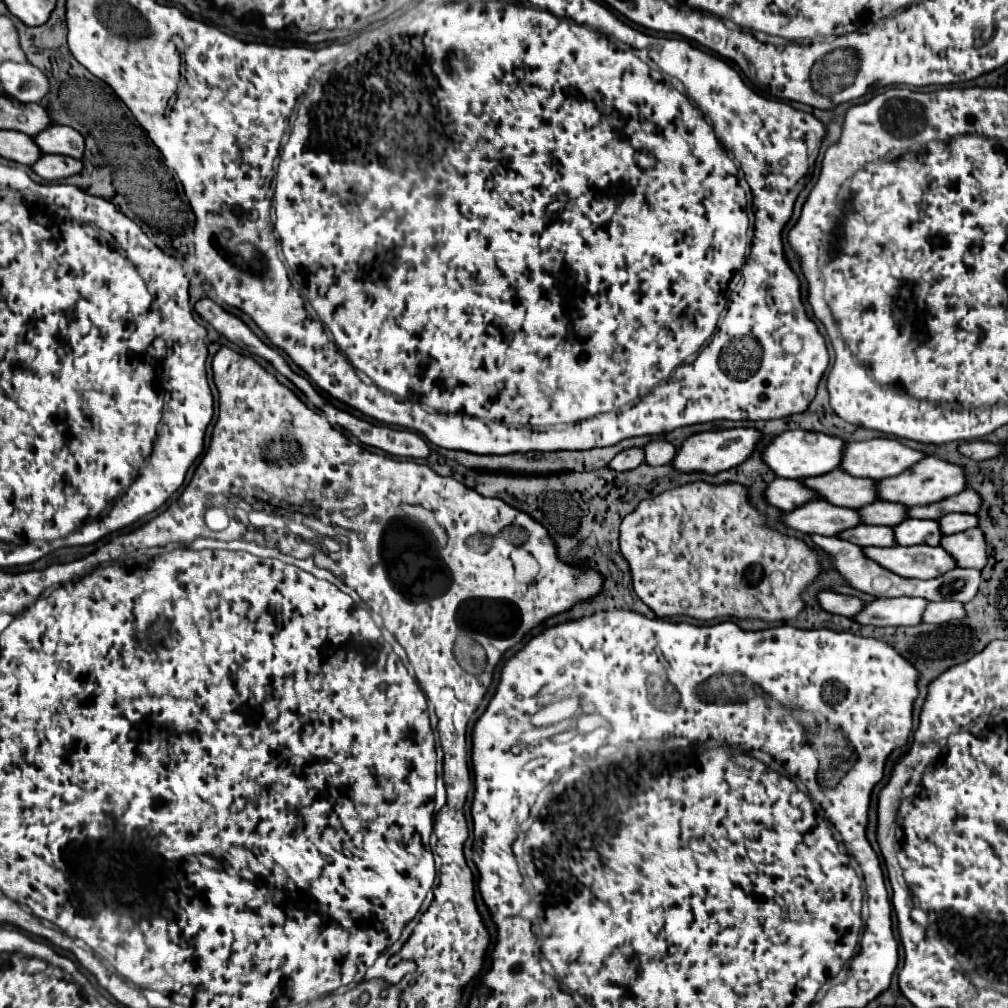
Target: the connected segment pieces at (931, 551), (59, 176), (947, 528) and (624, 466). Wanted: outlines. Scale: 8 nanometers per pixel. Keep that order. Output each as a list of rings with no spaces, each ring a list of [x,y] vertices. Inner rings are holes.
[[[891,546],[891,548],[865,548],[867,558],[879,562],[883,568],[903,578],[937,578],[955,568],[955,560],[941,546]]]
[[[43,154],[33,164],[33,170],[45,180],[63,180],[79,174],[81,168],[83,168],[81,160],[75,160],[71,156],[59,156],[59,154]]]
[[[947,514],[939,520],[943,534],[955,534],[969,528],[975,528],[979,524],[979,518],[975,514]]]
[[[627,448],[623,452],[619,452],[611,462],[609,466],[613,470],[633,470],[635,466],[643,464],[643,448]]]

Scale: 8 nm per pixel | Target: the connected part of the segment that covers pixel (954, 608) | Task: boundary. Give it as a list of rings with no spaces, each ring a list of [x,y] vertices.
[[[955,600],[931,602],[923,614],[923,622],[933,622],[933,624],[943,624],[959,618],[963,618],[963,604]]]

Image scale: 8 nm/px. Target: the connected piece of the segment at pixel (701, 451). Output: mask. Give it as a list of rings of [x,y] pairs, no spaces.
[[[729,428],[729,430],[713,430],[713,432],[693,434],[691,438],[687,438],[683,442],[681,450],[677,452],[677,456],[673,460],[673,466],[681,472],[701,470],[707,474],[717,474],[721,470],[729,470],[729,468],[745,462],[753,454],[753,450],[757,448],[757,444],[761,440],[763,440],[763,434],[755,428]]]

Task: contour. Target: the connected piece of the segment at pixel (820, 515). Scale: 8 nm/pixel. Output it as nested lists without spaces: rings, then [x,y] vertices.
[[[809,502],[801,508],[795,508],[793,512],[787,512],[783,516],[785,524],[801,530],[805,534],[821,534],[821,536],[837,536],[843,530],[855,528],[863,522],[859,522],[857,510],[847,510],[839,506],[831,506],[829,502]]]

